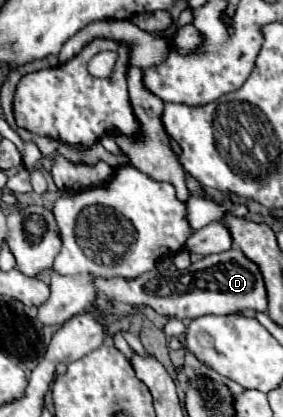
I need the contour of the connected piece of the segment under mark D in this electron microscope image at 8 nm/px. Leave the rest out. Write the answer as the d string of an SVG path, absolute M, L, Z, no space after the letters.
M229 249L229 251L217 253L217 255L205 255L199 261L191 263L191 267L185 269L185 271L179 271L179 269L171 267L167 271L149 271L149 273L133 279L133 281L97 279L95 285L99 287L99 291L107 299L117 299L117 301L123 301L123 303L129 303L129 305L135 305L135 307L149 305L157 313L167 315L167 317L177 317L177 319L185 319L185 317L187 319L197 319L197 317L203 317L203 315L231 315L231 313L239 313L239 311L267 313L267 291L265 291L261 271L239 249Z

